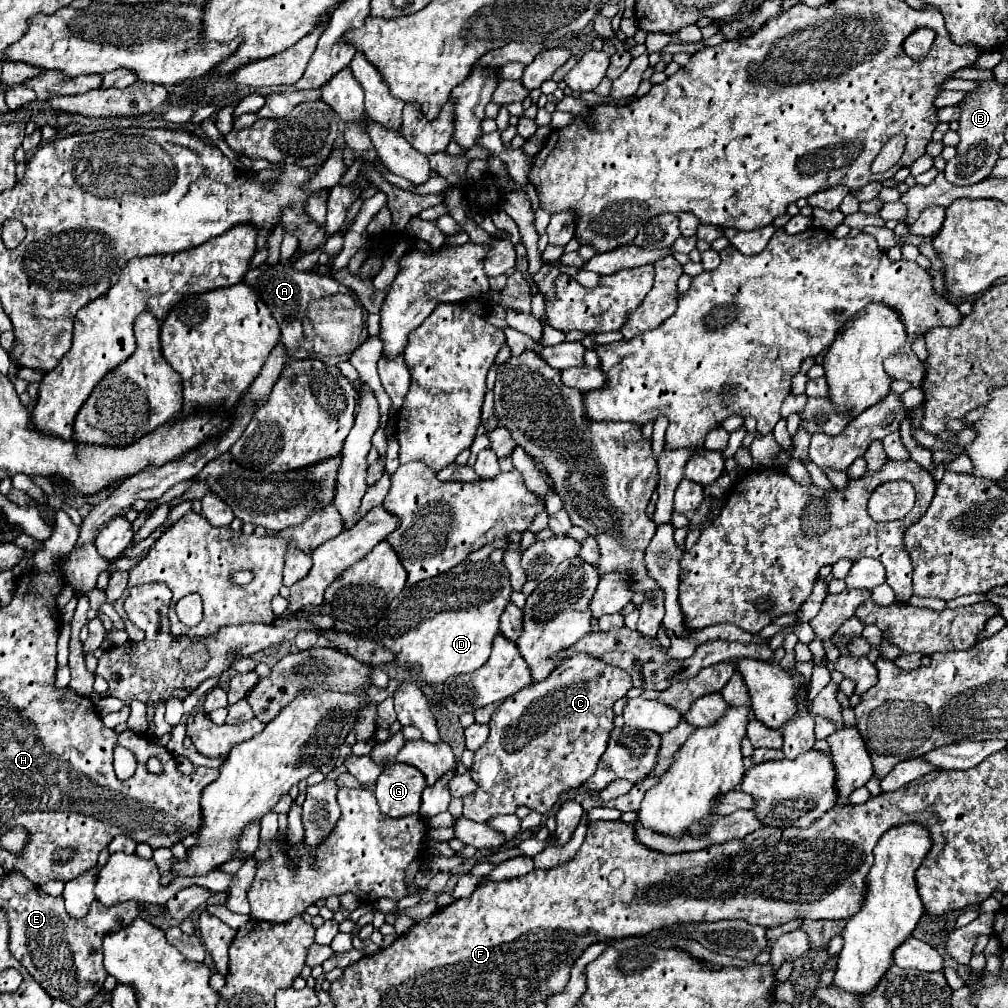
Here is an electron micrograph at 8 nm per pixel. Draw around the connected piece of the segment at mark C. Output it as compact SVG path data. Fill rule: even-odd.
M576 653L564 659L546 681L530 685L506 699L492 715L490 741L476 751L470 773L474 775L474 781L478 781L478 789L474 795L464 797L464 817L486 823L490 817L514 813L518 805L526 805L540 813L552 809L562 791L580 787L594 773L598 759L608 745L610 731L614 729L612 705L616 699L624 697L630 687L632 681L624 669L594 659L594 655Z

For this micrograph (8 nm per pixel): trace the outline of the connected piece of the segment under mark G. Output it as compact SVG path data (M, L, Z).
M388 763L376 781L374 793L384 815L404 817L418 813L424 787L426 777L418 769L406 763Z

